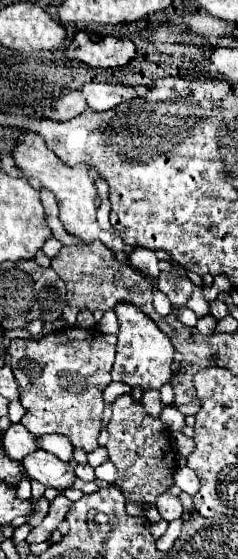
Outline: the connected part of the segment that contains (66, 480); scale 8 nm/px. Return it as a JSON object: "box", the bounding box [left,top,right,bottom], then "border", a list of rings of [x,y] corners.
{"box":[23,450,75,490],"border":[[[35,450],[33,454],[29,454],[29,458],[23,460],[23,464],[33,480],[49,488],[67,490],[75,482],[75,470],[71,468],[71,464],[61,462],[57,456],[53,456],[47,450]]]}

